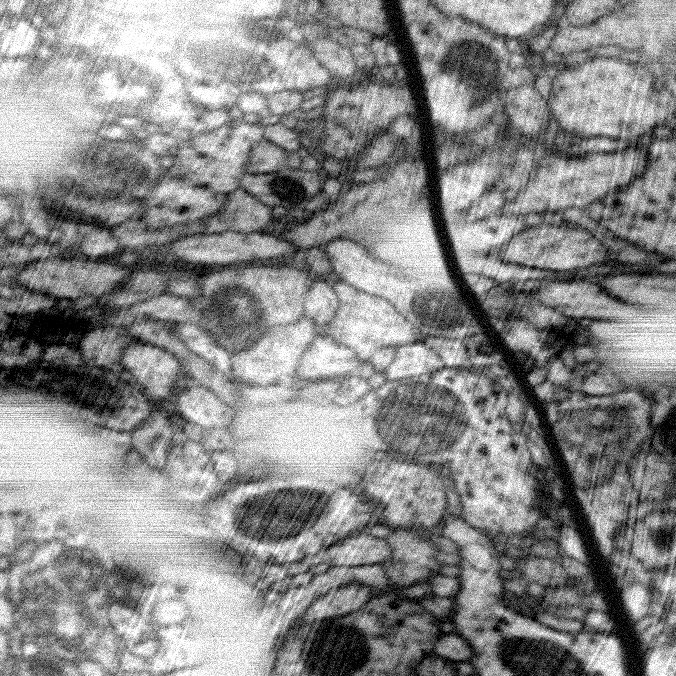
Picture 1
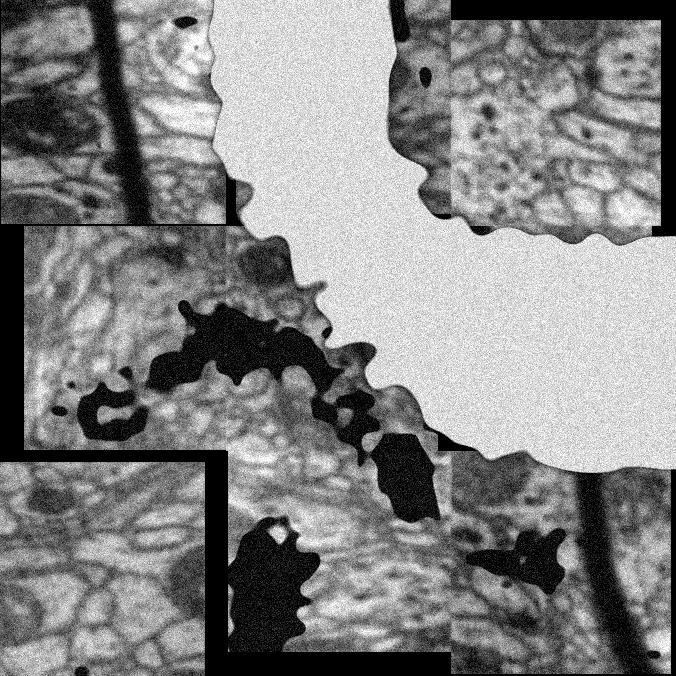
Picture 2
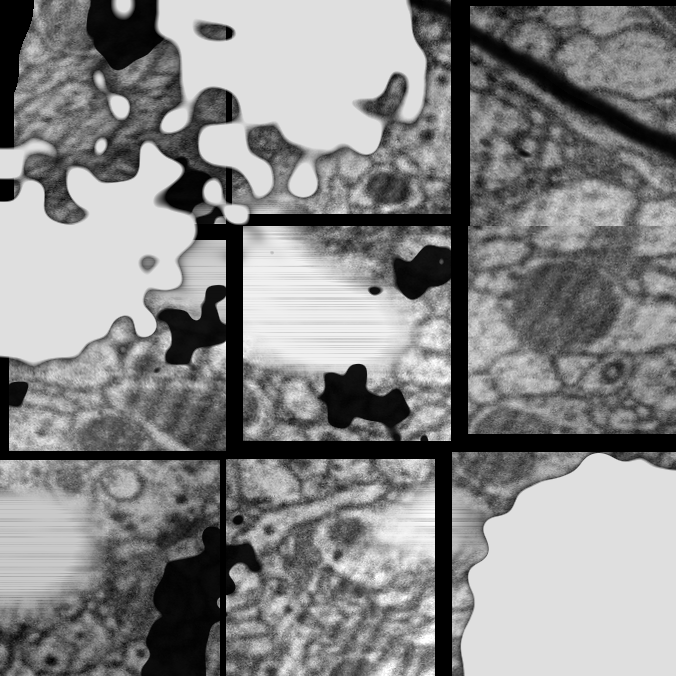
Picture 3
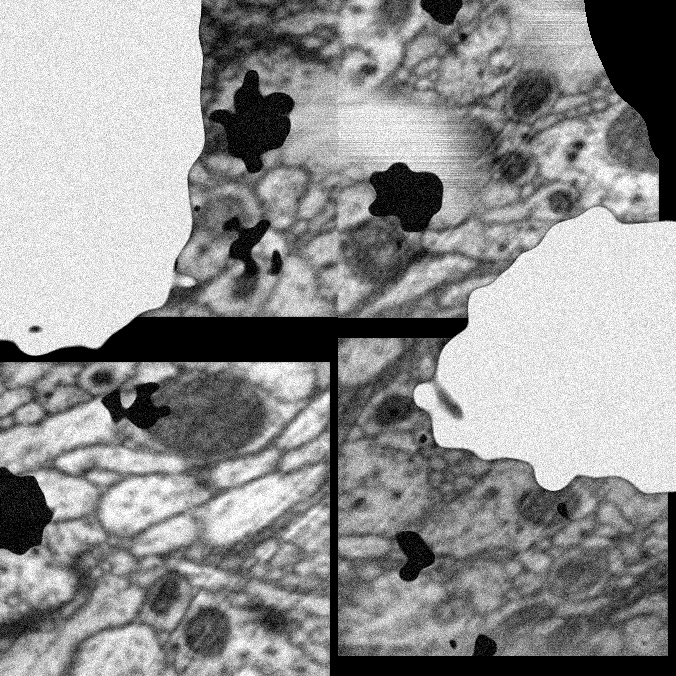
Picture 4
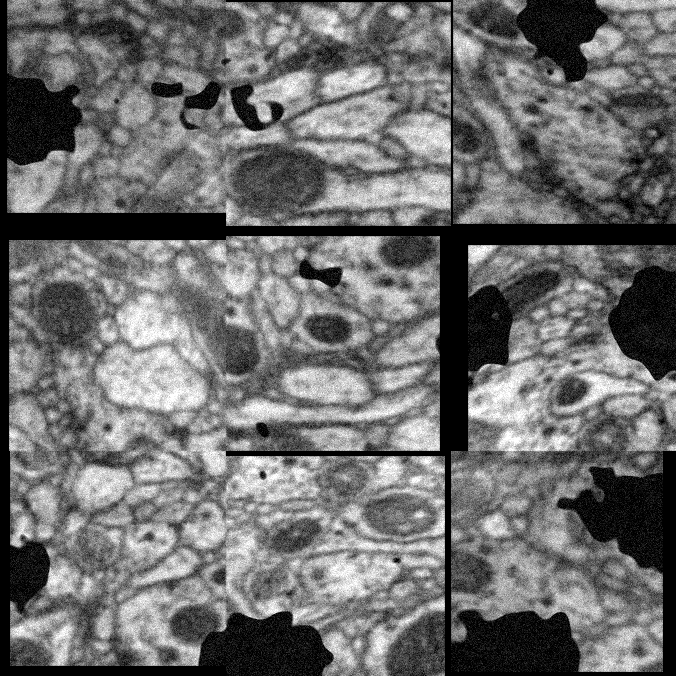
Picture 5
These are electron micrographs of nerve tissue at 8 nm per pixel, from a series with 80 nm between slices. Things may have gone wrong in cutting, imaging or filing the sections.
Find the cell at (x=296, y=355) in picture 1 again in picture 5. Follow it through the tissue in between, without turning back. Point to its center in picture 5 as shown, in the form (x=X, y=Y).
(x=97, y=488)

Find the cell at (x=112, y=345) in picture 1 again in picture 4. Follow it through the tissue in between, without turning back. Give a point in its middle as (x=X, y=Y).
(x=497, y=194)

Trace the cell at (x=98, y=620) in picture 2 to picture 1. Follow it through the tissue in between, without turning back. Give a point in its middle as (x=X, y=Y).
(x=322, y=301)

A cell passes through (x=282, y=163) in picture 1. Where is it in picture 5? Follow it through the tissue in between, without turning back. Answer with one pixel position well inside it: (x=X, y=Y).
(x=282, y=301)

